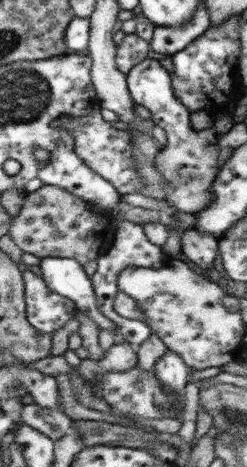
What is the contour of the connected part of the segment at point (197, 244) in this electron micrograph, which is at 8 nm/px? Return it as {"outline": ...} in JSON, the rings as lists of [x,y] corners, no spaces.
{"outline":[[[193,227],[184,230],[180,235],[182,253],[207,275],[218,254],[218,238],[211,233],[199,233]]]}

